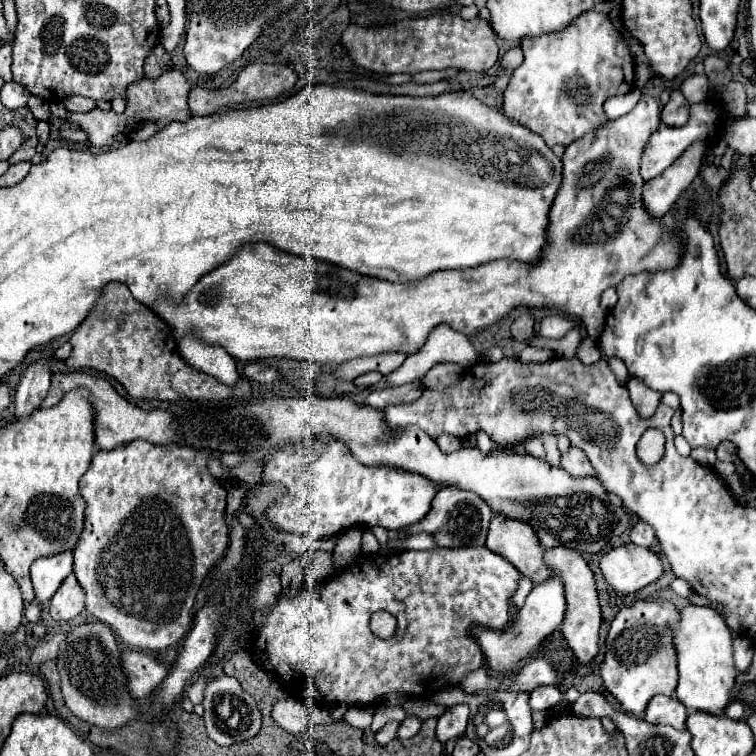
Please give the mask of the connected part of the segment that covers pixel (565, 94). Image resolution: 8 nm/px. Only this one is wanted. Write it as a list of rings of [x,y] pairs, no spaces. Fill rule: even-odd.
[[[587,11],[561,31],[523,39],[521,47],[525,53],[525,61],[513,71],[513,77],[505,89],[503,111],[511,119],[523,123],[523,127],[527,127],[529,131],[535,131],[537,135],[541,135],[547,147],[553,147],[557,143],[569,145],[573,139],[579,139],[585,133],[599,127],[601,123],[605,123],[607,117],[601,109],[603,103],[613,95],[629,93],[635,81],[633,57],[629,55],[629,47],[625,39],[611,27],[605,13]],[[577,81],[583,83],[579,89],[573,87],[573,83]]]

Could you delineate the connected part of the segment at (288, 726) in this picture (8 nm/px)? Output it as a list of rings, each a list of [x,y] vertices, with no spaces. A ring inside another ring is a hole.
[[[295,699],[277,701],[273,705],[271,715],[273,715],[275,723],[279,727],[283,727],[285,731],[289,731],[291,735],[303,735],[313,725],[313,719],[311,719],[309,711],[305,709],[305,705]]]

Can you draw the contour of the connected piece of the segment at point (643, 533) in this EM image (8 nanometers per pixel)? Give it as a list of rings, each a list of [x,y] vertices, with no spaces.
[[[639,521],[639,523],[635,523],[631,527],[629,539],[631,539],[631,543],[635,543],[639,547],[653,547],[653,543],[655,543],[655,531],[653,531],[651,525]]]

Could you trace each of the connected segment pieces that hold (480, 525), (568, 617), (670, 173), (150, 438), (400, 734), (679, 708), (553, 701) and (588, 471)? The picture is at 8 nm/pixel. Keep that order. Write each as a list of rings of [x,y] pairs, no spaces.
[[[441,487],[433,499],[433,507],[429,515],[419,521],[415,527],[409,527],[407,533],[425,531],[433,535],[439,547],[471,547],[471,545],[485,545],[489,521],[493,517],[491,507],[479,499],[479,495],[471,491],[463,491],[457,487]]]
[[[567,547],[545,549],[545,561],[553,571],[557,571],[561,575],[561,579],[565,583],[567,613],[565,613],[565,621],[561,625],[561,633],[567,639],[573,653],[577,655],[579,663],[589,665],[599,651],[599,627],[601,627],[601,611],[599,611],[593,571],[589,569],[589,565],[587,565],[587,561],[583,559],[581,553],[567,549]]]
[[[699,141],[691,145],[671,167],[667,167],[659,177],[645,181],[641,199],[645,211],[651,215],[651,219],[663,217],[671,205],[677,203],[677,199],[689,189],[693,179],[699,173],[701,157],[705,153],[705,143]]]
[[[53,373],[51,379],[51,387],[45,401],[42,401],[41,408],[49,408],[56,405],[62,397],[77,387],[85,387],[91,391],[91,401],[97,407],[95,413],[95,445],[97,449],[105,449],[105,451],[113,451],[113,447],[121,447],[125,443],[133,443],[133,441],[147,441],[153,445],[181,445],[179,443],[179,431],[175,431],[175,421],[173,415],[169,411],[163,409],[153,409],[153,411],[141,411],[139,407],[131,405],[127,399],[123,399],[113,385],[103,379],[103,377],[95,377],[95,375],[87,375],[87,373]]]
[[[409,717],[405,719],[399,729],[397,729],[397,739],[407,739],[407,737],[413,737],[421,727],[421,721],[417,717]]]
[[[655,695],[651,703],[647,705],[647,711],[643,715],[647,723],[659,723],[659,725],[671,725],[675,729],[687,729],[687,709],[673,697],[667,695]]]
[[[537,687],[531,691],[531,709],[533,711],[547,711],[553,709],[563,699],[557,687]]]
[[[571,447],[569,453],[561,457],[561,467],[563,467],[569,475],[573,475],[573,477],[595,475],[595,471],[593,471],[587,455],[585,455],[581,449],[577,449],[577,447]]]

